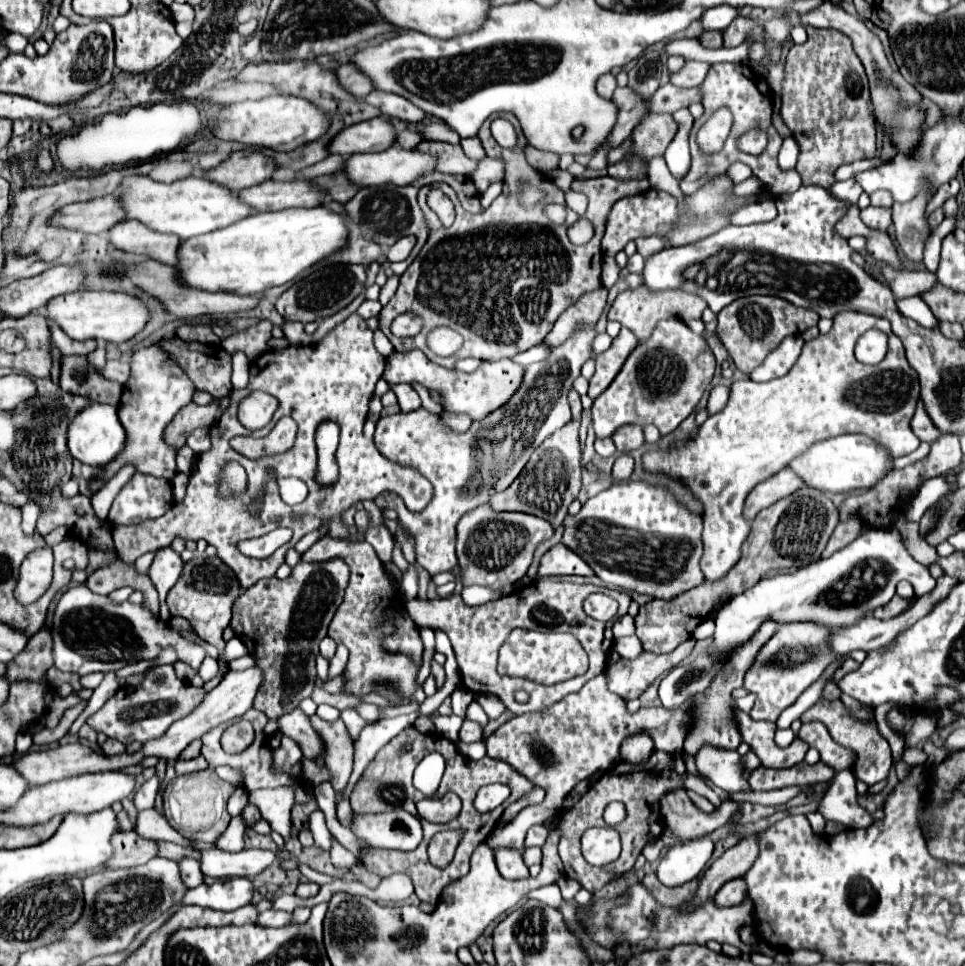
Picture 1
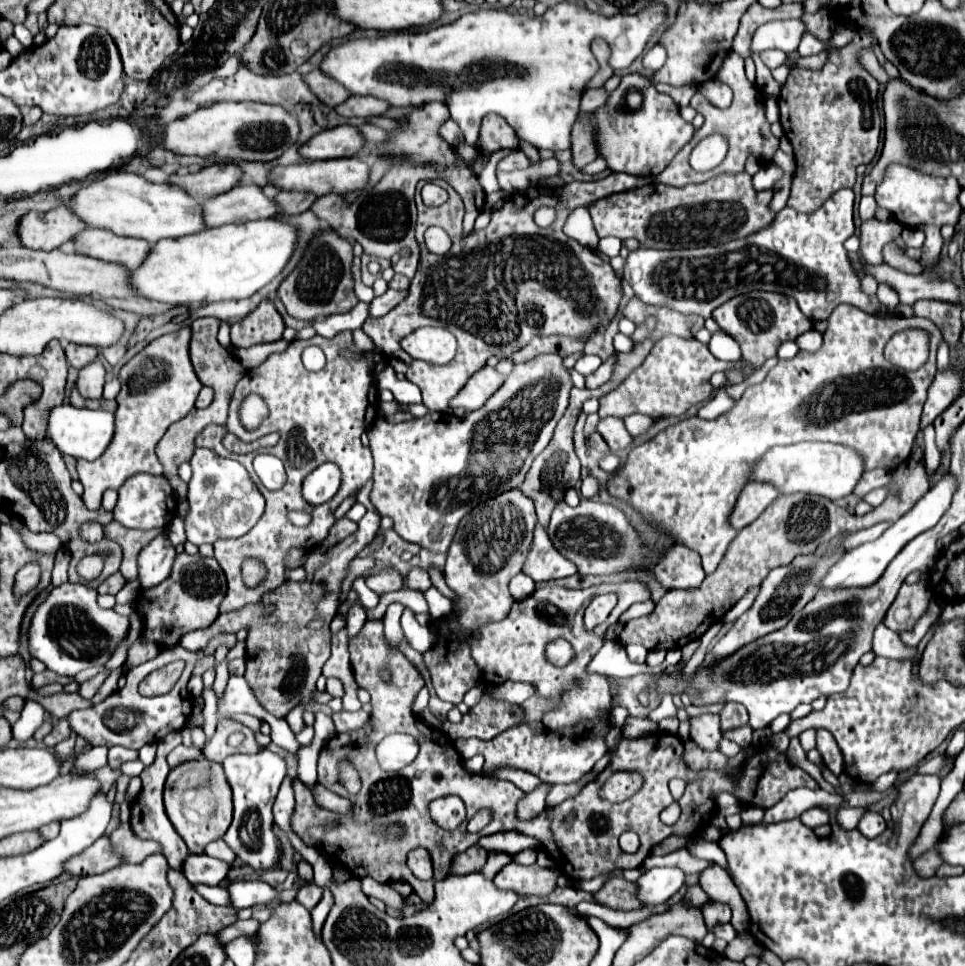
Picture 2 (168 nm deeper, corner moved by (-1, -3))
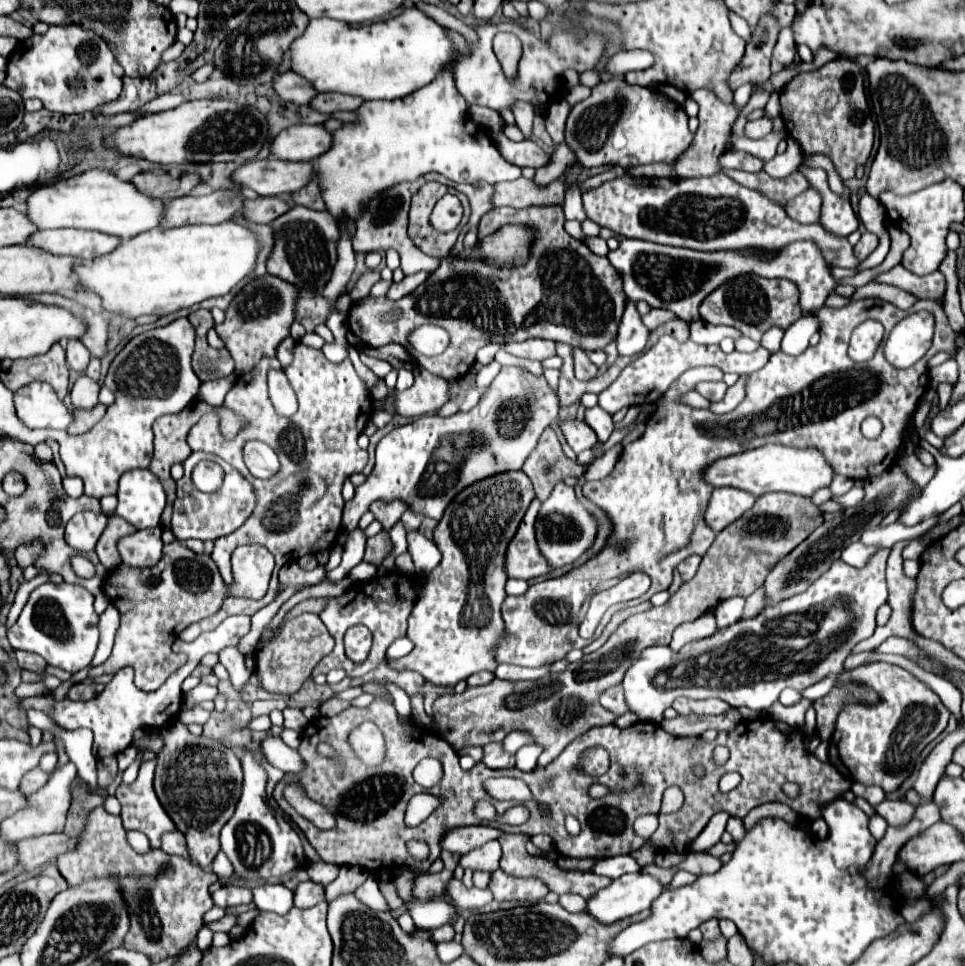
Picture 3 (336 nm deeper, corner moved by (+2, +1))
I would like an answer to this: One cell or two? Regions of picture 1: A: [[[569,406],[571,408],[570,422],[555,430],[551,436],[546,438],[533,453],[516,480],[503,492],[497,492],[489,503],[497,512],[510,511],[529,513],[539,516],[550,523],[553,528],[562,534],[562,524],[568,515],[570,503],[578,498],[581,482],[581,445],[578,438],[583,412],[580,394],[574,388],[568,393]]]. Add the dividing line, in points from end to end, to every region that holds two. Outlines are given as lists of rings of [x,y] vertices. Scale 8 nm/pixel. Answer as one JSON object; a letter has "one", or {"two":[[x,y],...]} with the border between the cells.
{"A":"one"}

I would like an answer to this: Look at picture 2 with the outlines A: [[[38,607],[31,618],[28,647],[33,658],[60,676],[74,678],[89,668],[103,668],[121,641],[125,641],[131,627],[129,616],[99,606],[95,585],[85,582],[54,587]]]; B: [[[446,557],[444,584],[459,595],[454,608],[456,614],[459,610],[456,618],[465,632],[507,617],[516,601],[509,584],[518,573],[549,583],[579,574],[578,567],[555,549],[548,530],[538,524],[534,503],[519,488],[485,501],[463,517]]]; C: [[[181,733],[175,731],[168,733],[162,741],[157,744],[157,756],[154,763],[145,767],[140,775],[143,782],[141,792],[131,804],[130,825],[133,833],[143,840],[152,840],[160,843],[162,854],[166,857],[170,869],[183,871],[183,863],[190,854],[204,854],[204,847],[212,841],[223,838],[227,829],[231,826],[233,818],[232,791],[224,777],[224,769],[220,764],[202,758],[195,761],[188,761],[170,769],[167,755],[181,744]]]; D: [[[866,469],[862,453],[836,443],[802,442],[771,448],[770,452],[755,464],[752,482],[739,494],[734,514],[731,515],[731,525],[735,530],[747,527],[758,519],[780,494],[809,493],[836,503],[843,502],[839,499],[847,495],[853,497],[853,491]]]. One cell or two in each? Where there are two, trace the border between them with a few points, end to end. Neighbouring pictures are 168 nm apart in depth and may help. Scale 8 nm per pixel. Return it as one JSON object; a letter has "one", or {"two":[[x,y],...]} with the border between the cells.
{"A":"one","B":{"two":[[538,524],[534,528],[530,550],[521,569],[522,571]]},"C":{"two":[[170,769],[163,786],[164,810],[172,827],[182,838],[190,853]]},"D":{"two":[[752,481],[770,482],[780,493]]}}

